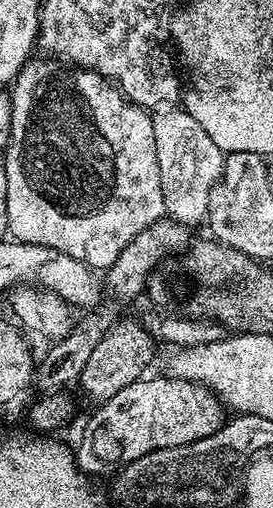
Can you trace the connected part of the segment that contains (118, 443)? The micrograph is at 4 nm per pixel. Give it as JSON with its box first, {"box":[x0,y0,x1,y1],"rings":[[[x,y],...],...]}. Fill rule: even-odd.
{"box":[75,377,223,475],"rings":[[[149,377],[127,384],[94,409],[97,411],[90,416],[81,443],[75,446],[77,466],[84,474],[112,475],[118,468],[147,456],[147,452],[203,440],[222,426],[223,407],[213,391],[178,378]]]}

